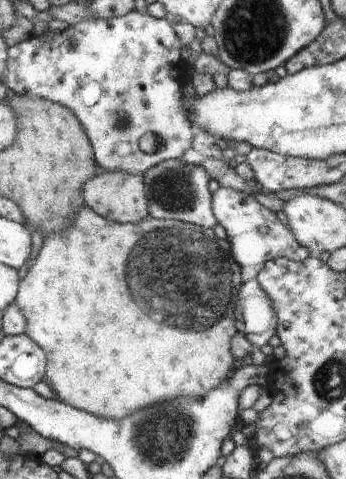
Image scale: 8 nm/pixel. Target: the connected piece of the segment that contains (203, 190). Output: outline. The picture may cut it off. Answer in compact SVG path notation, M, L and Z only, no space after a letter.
M167 159L145 171L143 180L149 216L156 219L185 221L207 229L217 226L212 211L212 193L207 188L211 178L202 166L191 165L182 159Z

